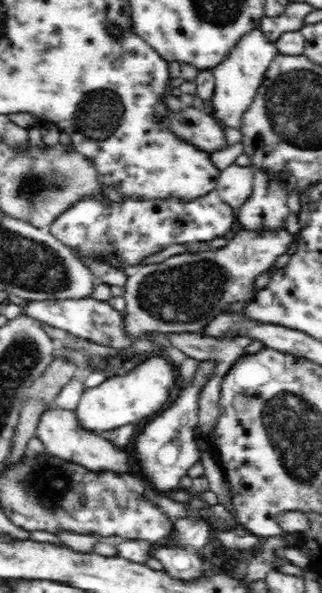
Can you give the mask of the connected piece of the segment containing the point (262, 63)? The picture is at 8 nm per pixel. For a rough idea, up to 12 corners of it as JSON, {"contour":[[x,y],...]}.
{"contour":[[258,27],[211,70],[213,117],[242,117],[279,54]]}

